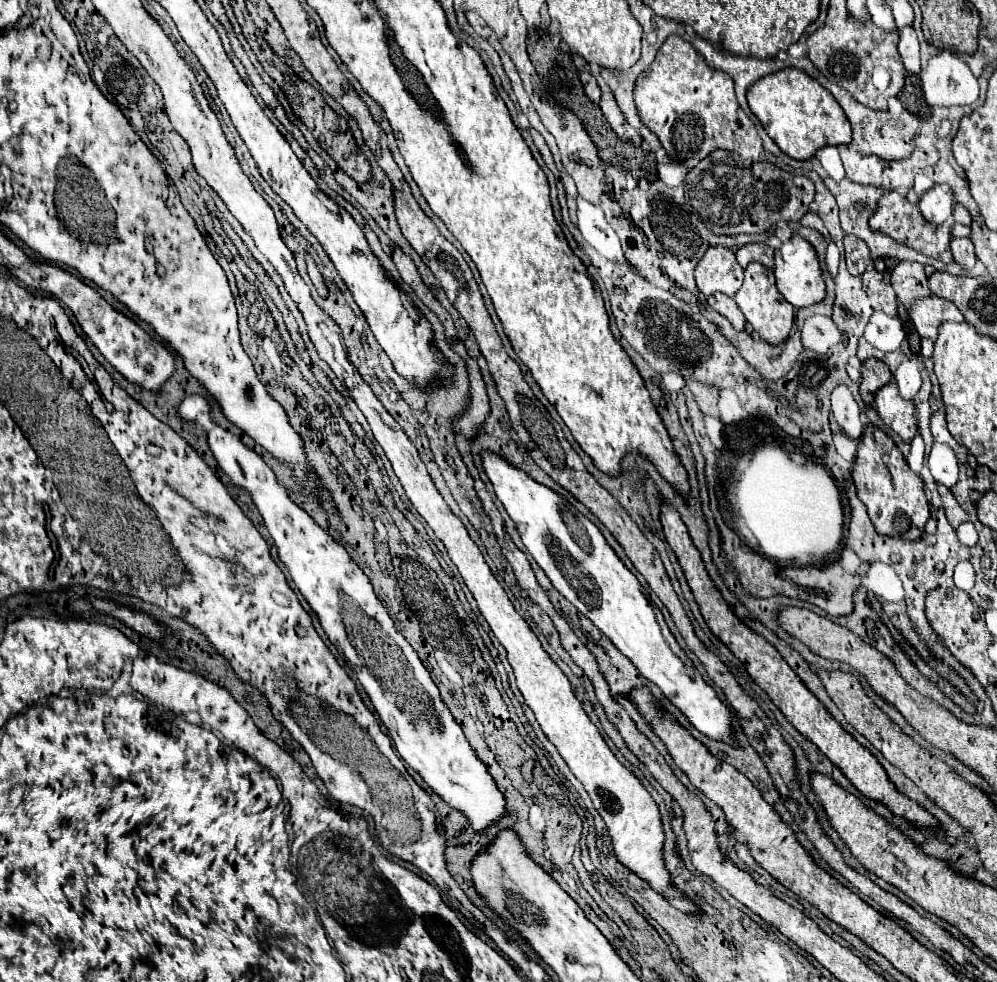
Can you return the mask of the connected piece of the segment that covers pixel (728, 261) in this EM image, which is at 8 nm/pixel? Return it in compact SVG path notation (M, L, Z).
M712 246L694 270L698 290L708 298L714 292L736 296L742 286L742 268L730 248Z

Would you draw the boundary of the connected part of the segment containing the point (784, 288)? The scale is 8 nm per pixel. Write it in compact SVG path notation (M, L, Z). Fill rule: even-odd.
M794 234L788 242L784 242L778 250L776 250L776 286L778 292L796 308L802 306L812 306L816 302L820 302L824 298L824 280L822 280L822 270L820 264L816 260L816 252L814 248L798 234Z

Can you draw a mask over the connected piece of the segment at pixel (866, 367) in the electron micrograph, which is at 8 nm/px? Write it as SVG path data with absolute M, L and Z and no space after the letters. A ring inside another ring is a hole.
M866 360L862 364L862 382L860 382L860 396L862 396L862 402L866 406L870 406L874 402L874 396L876 392L886 386L888 382L892 380L892 374L888 370L888 366L880 360Z

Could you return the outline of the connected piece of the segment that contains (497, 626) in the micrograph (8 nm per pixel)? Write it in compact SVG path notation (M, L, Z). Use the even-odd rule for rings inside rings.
M378 404L378 408L360 408L360 410L366 416L372 432L374 432L376 442L382 446L384 454L388 456L388 460L394 468L394 474L398 476L408 500L412 502L416 512L428 522L428 526L434 530L436 538L442 540L442 544L446 546L450 560L456 564L456 568L462 574L468 590L472 592L474 600L478 602L480 614L486 618L486 622L492 628L498 642L506 648L508 662L514 668L518 690L522 692L526 704L534 712L542 732L558 748L560 756L566 760L572 774L584 784L584 788L590 794L596 810L604 818L604 822L608 826L608 834L612 838L616 858L626 868L630 868L634 874L644 878L656 892L664 894L670 900L670 904L674 904L678 910L698 914L700 910L690 900L686 900L680 890L672 888L670 874L664 868L664 862L662 862L664 832L662 832L658 804L652 800L652 796L642 786L642 782L630 770L626 770L618 762L618 758L612 754L612 750L606 746L598 728L590 722L582 704L574 696L566 674L552 662L552 658L544 652L544 648L542 648L540 640L536 638L536 634L532 632L532 628L514 610L514 606L508 600L504 588L500 586L500 582L492 574L490 566L484 562L484 556L482 556L480 548L472 542L472 538L470 538L468 530L464 528L462 520L452 514L452 510L444 502L442 494L436 490L432 478L426 472L426 466L422 464L420 456L414 448L414 444L404 434L400 424L380 404Z

